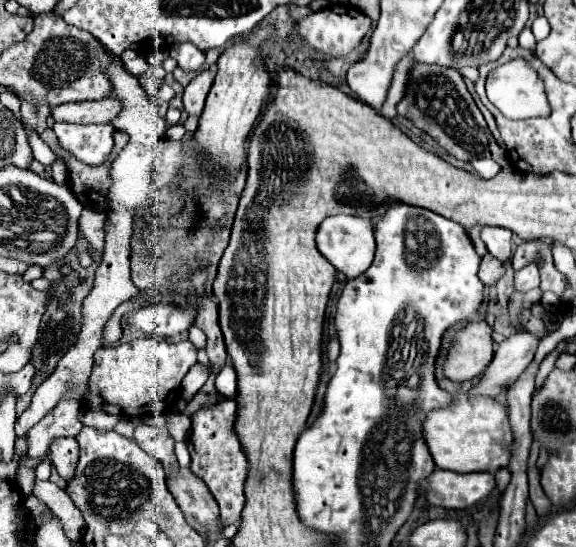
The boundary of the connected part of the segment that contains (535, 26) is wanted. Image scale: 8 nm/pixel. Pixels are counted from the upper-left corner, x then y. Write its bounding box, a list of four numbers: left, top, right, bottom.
[532,17,550,41]

